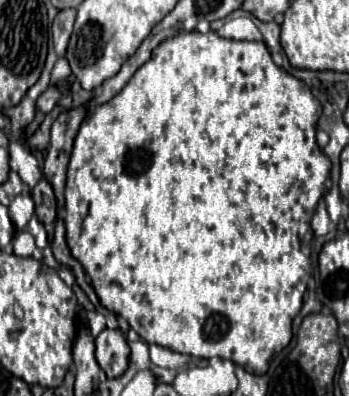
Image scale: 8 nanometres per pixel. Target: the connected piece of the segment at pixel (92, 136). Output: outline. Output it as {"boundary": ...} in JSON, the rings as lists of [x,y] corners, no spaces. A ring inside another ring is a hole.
{"boundary":[[[184,31],[162,41],[152,57],[132,75],[128,85],[108,103],[92,109],[80,125],[74,141],[68,181],[66,181],[66,241],[72,255],[82,263],[92,279],[100,303],[124,317],[128,325],[146,341],[194,357],[220,357],[264,375],[274,355],[292,339],[292,319],[302,307],[306,291],[306,269],[310,267],[310,245],[314,231],[310,219],[326,191],[330,159],[316,143],[316,123],[322,113],[320,101],[306,83],[276,67],[266,45],[260,41],[224,39],[216,31]]]}

